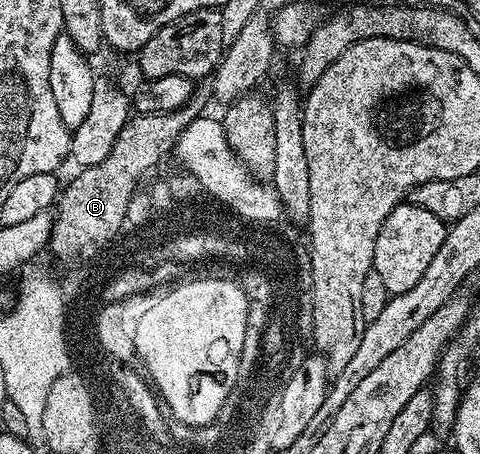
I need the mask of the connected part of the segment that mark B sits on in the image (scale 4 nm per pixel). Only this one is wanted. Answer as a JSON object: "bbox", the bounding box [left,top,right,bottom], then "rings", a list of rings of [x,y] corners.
{"bbox":[50,80,214,256],"rings":[[[211,80],[198,81],[192,96],[173,112],[159,115],[136,113],[124,124],[107,158],[96,166],[80,169],[77,176],[62,187],[55,205],[50,244],[63,256],[89,256],[95,252],[119,226],[123,208],[128,198],[138,189],[139,180],[167,156],[176,145],[182,130],[204,115],[209,102],[214,99],[214,84]]]}

